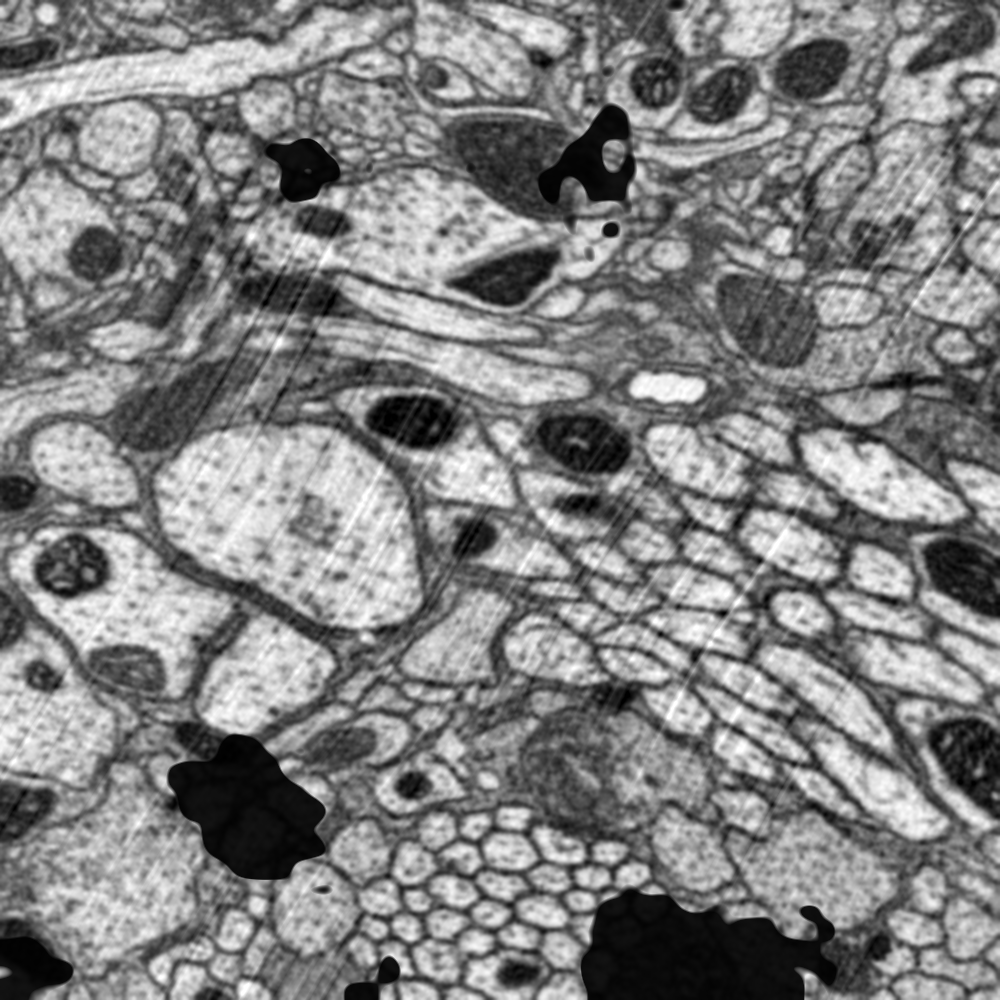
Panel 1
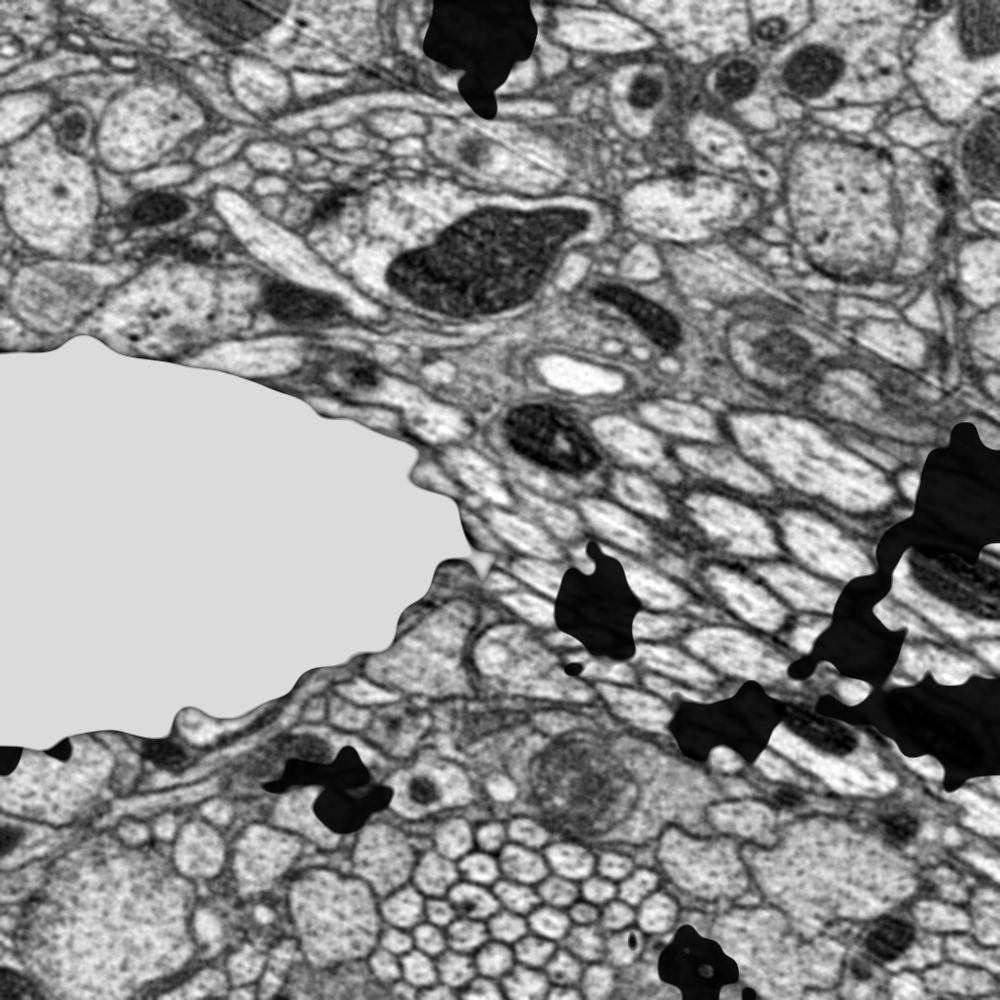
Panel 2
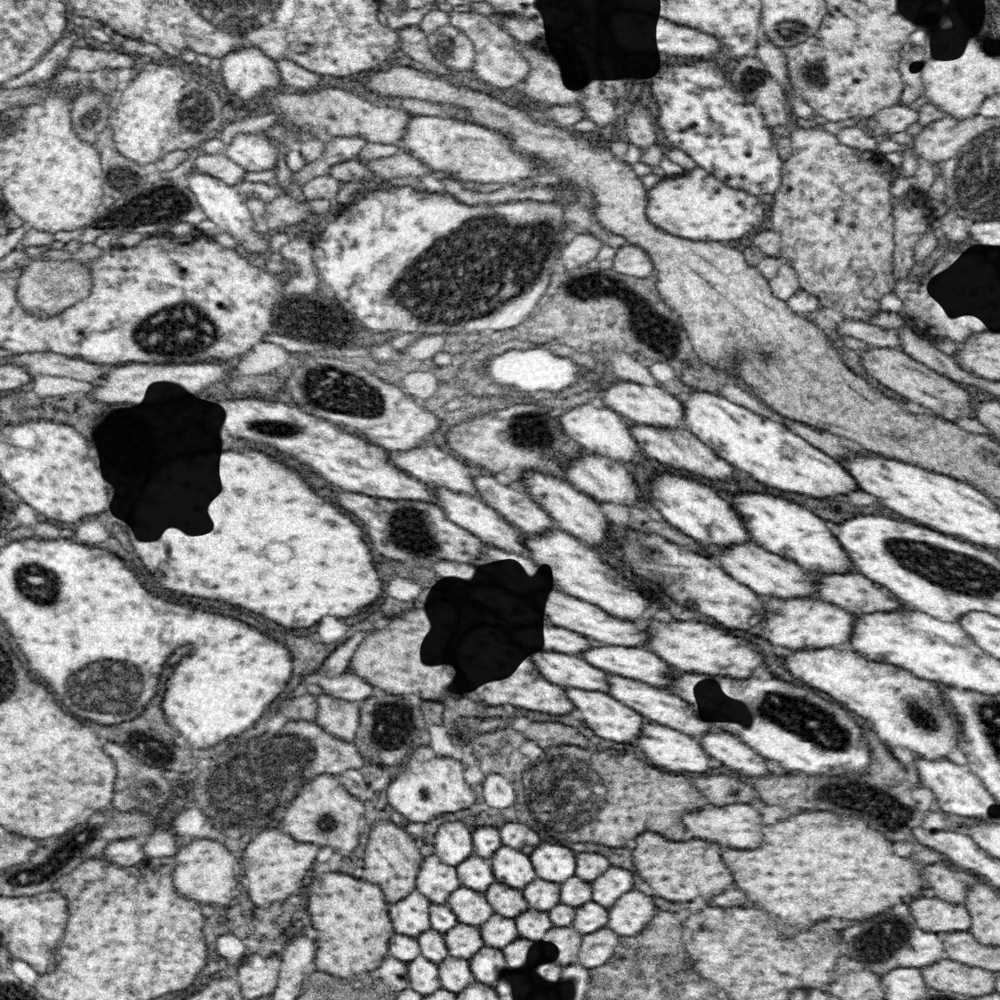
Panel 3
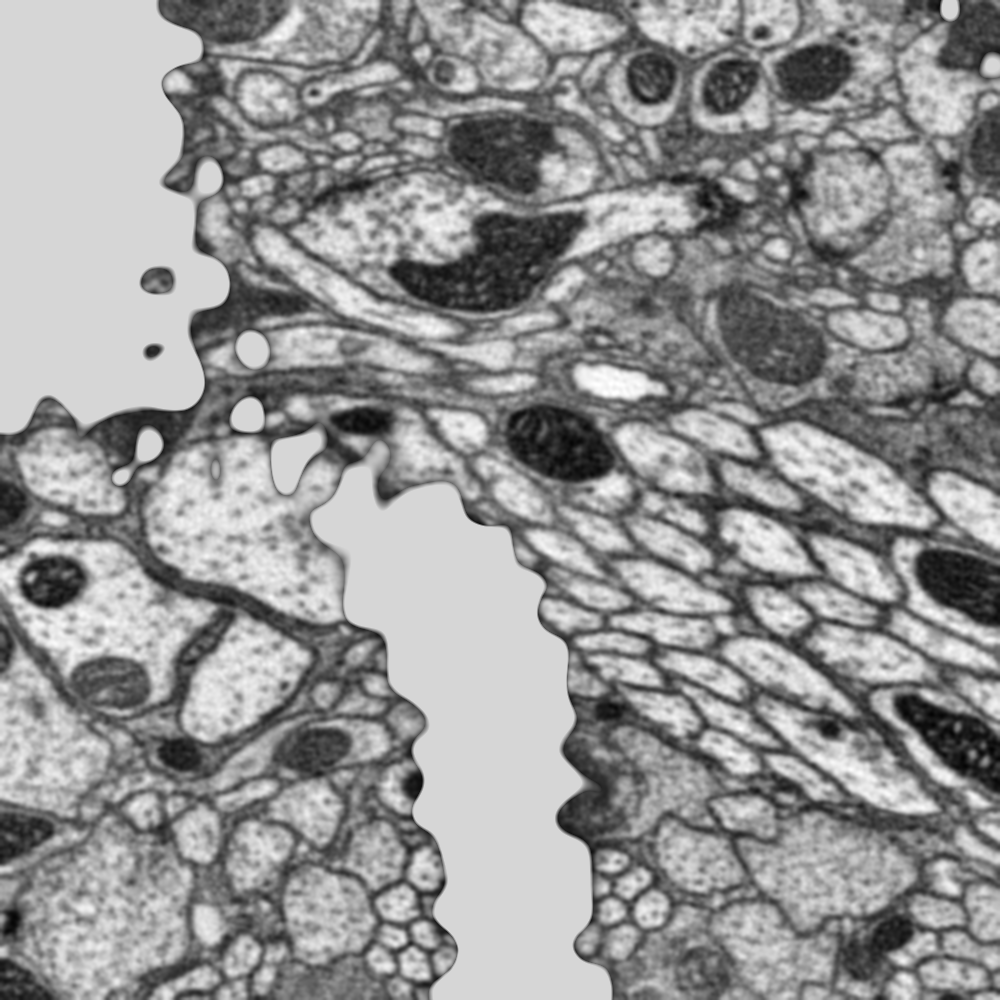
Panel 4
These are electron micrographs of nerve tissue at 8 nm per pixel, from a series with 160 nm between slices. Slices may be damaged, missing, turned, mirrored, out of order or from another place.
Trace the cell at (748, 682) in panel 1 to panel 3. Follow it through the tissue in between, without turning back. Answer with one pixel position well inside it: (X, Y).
(630, 663)

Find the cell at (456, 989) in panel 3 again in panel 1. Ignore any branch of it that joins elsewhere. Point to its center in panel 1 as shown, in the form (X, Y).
(437, 961)

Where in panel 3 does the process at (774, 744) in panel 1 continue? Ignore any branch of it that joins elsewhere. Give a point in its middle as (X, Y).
(658, 706)

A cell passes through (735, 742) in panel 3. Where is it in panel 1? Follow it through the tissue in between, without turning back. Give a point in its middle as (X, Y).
(816, 788)

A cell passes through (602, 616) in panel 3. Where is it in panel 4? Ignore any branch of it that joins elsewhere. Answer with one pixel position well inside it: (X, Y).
(694, 633)

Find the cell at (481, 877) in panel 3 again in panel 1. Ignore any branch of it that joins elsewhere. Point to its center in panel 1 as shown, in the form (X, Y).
(462, 857)

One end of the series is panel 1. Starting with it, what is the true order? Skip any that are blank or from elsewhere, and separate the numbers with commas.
1, 4, 2, 3

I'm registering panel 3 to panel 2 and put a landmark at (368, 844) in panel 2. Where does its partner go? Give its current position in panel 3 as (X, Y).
(373, 845)

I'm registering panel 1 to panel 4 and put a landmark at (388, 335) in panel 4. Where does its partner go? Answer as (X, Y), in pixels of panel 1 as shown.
(399, 330)

